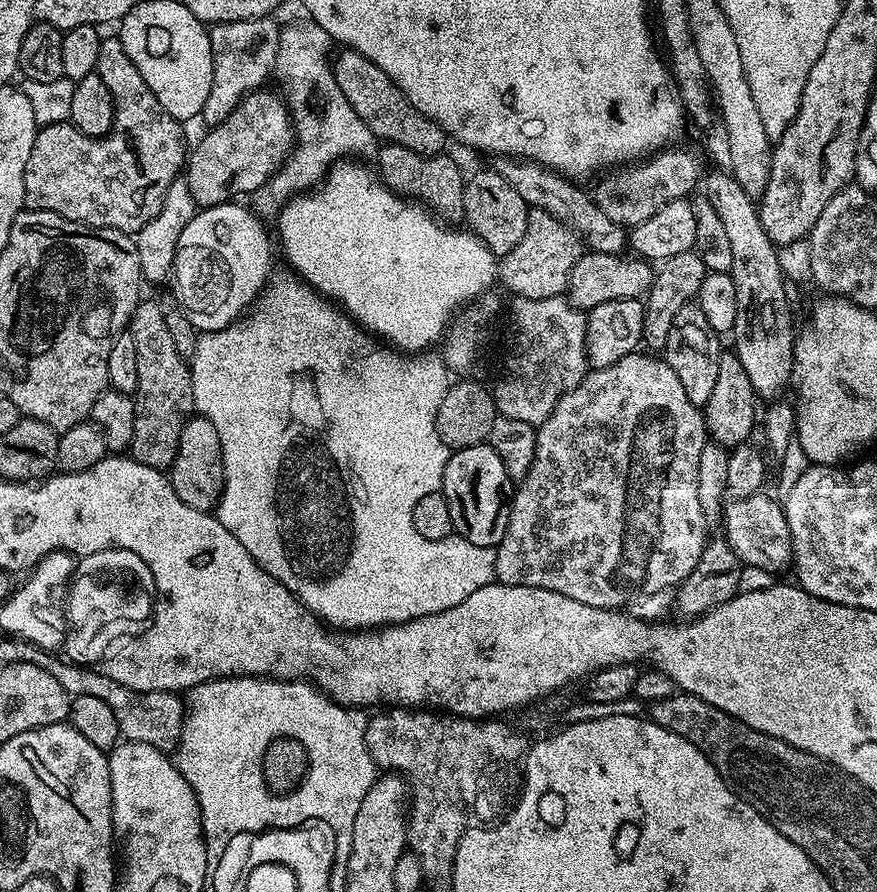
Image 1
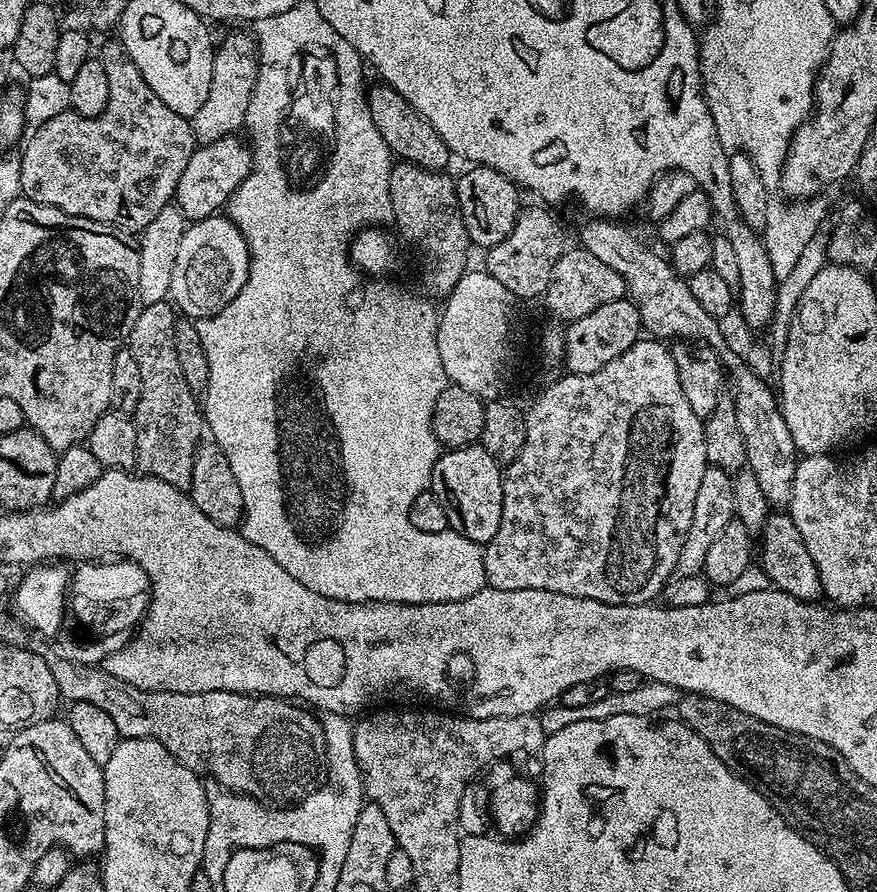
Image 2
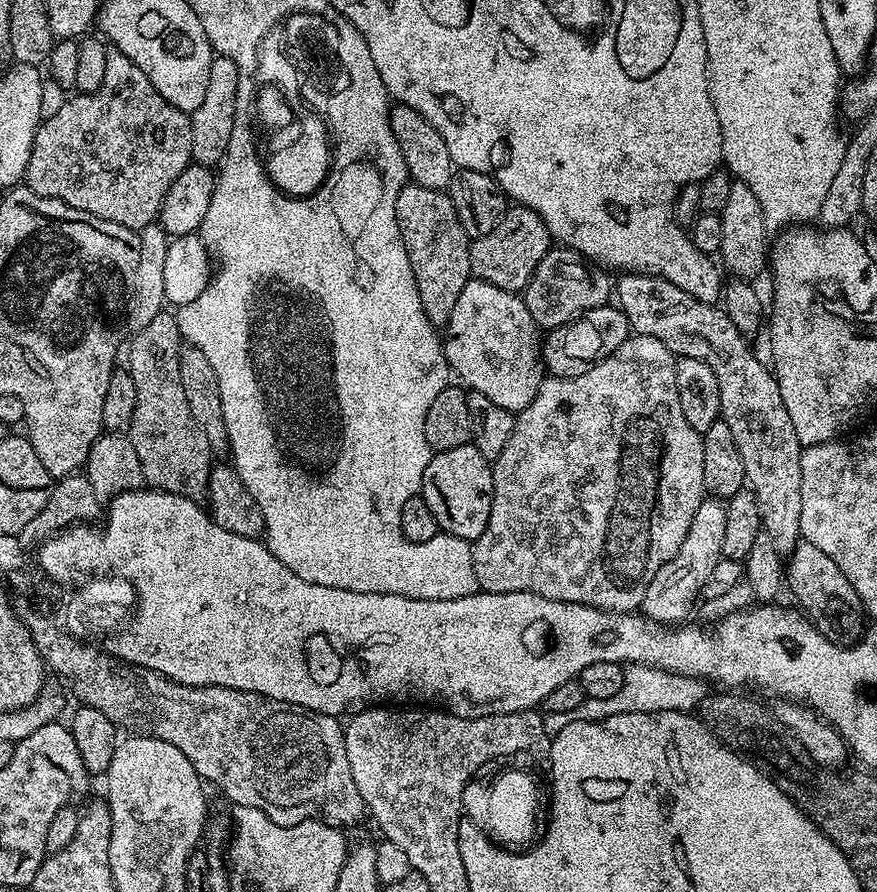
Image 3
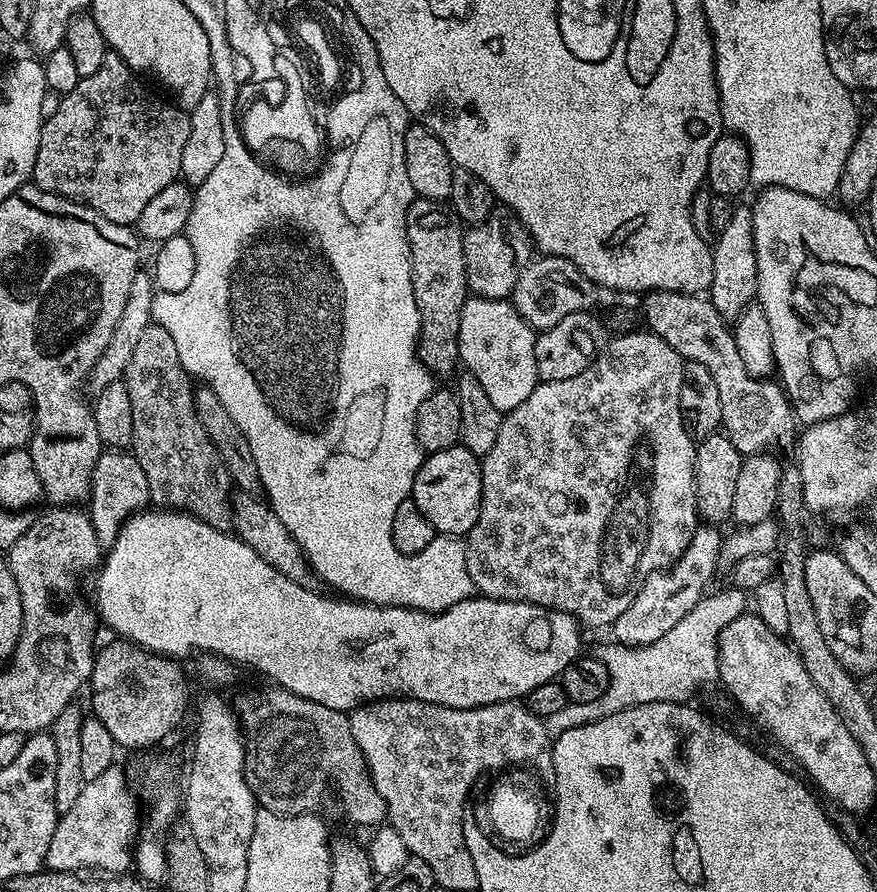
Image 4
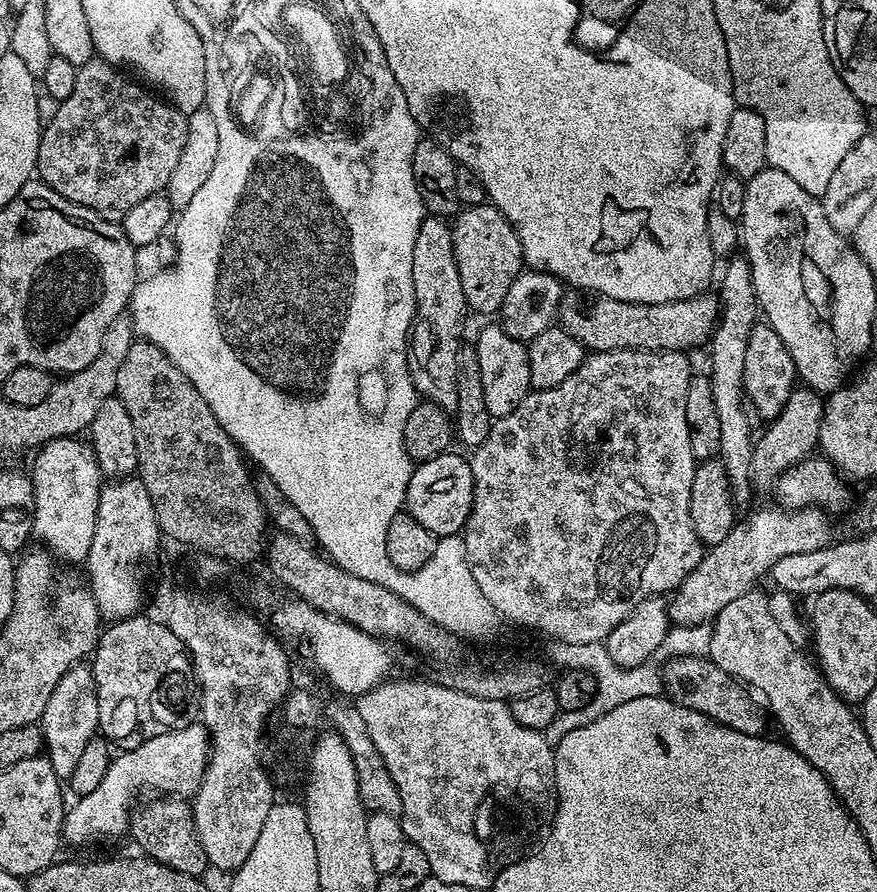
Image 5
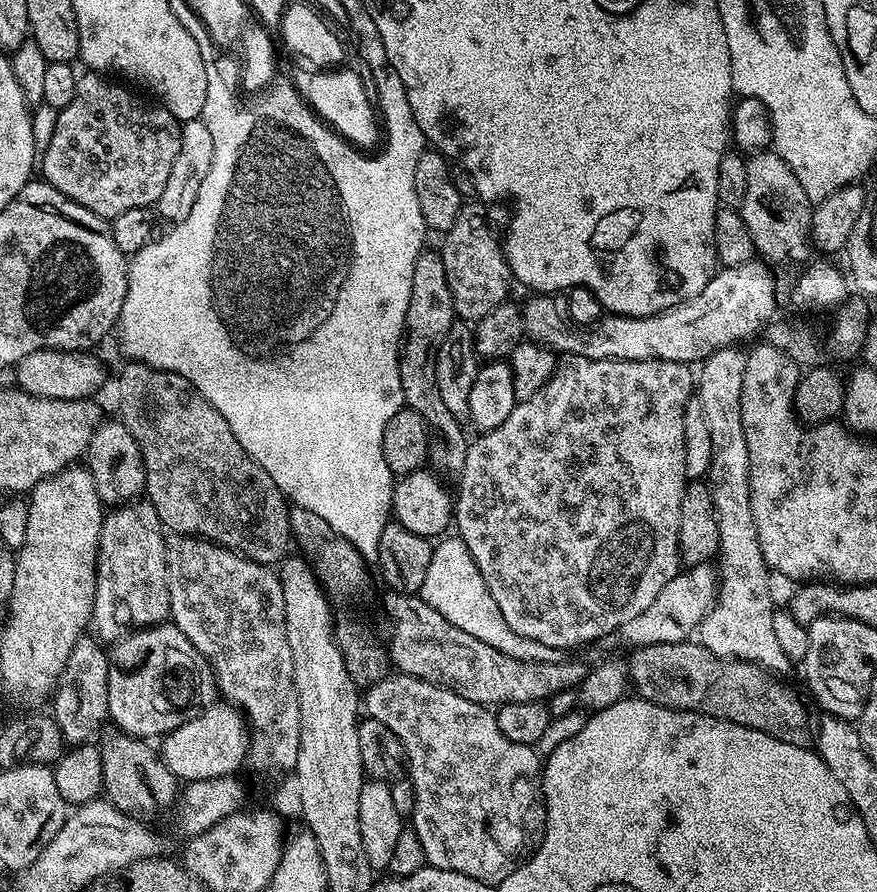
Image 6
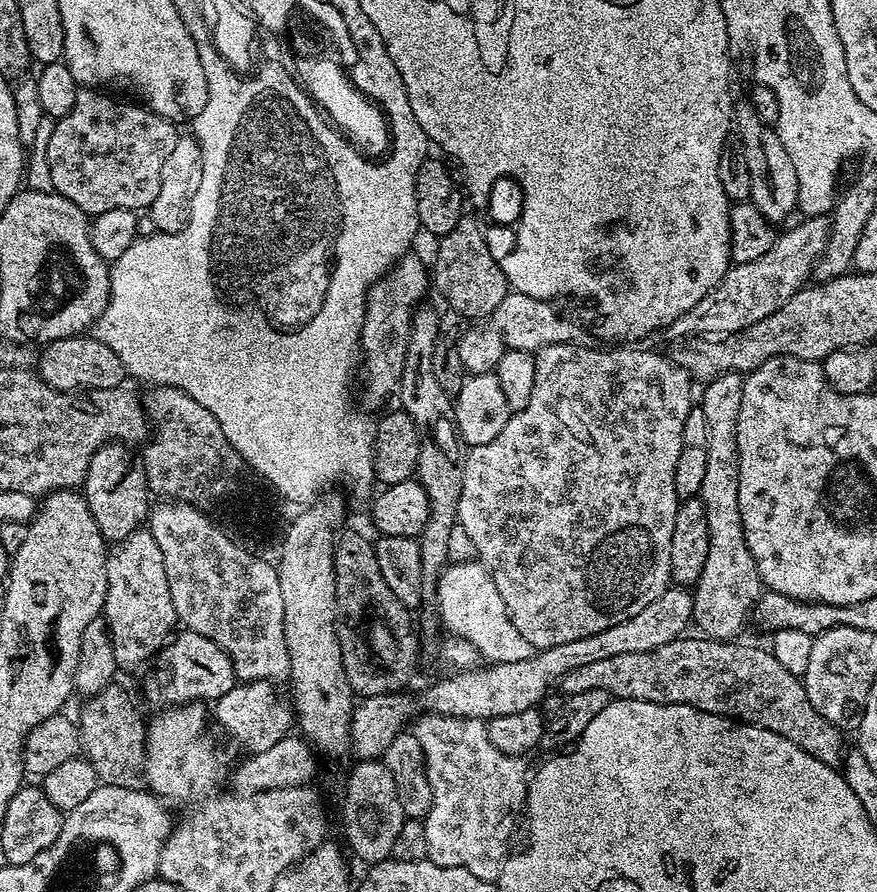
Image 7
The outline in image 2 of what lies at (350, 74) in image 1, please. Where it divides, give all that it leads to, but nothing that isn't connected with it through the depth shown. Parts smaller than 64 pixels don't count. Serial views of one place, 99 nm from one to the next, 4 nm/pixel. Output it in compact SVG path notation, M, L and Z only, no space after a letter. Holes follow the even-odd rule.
M376 82L373 88L371 85L367 89L367 93L374 126L378 126L378 134L388 143L393 157L435 172L445 171L449 167L450 153L446 142L442 142L442 134L438 134L438 130L434 130L434 126L430 126L430 122L426 122L426 118L422 118L422 114L418 114L418 110L414 110L414 106L410 106L402 94L398 94L398 90L389 84Z

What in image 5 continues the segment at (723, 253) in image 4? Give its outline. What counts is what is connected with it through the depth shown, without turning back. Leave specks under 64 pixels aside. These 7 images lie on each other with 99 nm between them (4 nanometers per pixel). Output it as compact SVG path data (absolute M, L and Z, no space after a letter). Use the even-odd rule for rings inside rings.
M736 254L725 264L728 265L724 268L724 277L720 280L720 292L718 291L720 314L710 337L710 349L712 348L712 372L710 371L710 379L712 381L714 410L718 414L718 426L722 432L718 456L719 459L724 461L724 469L732 487L733 501L740 505L746 503L751 498L752 492L754 493L752 482L754 431L752 432L752 424L748 421L749 409L746 407L746 397L744 395L744 367L746 366L746 342L750 342L750 330L758 322L758 305L754 282L752 281L752 267L748 265L747 259L743 255Z

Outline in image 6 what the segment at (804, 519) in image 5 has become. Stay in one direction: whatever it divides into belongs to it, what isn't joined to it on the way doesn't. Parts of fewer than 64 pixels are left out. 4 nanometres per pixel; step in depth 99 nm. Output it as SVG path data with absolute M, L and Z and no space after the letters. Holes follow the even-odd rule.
M711 563L694 564L685 567L662 590L658 590L658 598L638 614L638 618L630 618L620 627L618 639L624 644L632 644L633 649L642 648L645 644L683 644L688 636L699 629L706 614L712 609L718 591L718 572Z

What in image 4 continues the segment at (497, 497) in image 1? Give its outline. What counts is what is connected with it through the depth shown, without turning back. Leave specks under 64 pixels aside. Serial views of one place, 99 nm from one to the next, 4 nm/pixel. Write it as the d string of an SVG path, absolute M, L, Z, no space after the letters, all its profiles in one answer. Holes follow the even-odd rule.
M461 443L425 455L414 478L410 499L418 506L418 510L422 510L422 514L426 514L437 533L464 538L478 522L482 502L480 461L481 457L475 456Z

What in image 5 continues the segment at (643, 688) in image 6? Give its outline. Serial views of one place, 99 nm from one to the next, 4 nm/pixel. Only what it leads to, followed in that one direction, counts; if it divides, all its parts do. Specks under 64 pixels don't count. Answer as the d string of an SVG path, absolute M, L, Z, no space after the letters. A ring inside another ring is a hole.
M675 656L663 665L662 688L668 699L675 704L698 710L698 714L706 714L710 719L730 726L742 734L758 736L765 731L765 713L759 703L756 705L752 701L753 693L739 680L728 676L726 670L719 668L710 659L702 656Z

